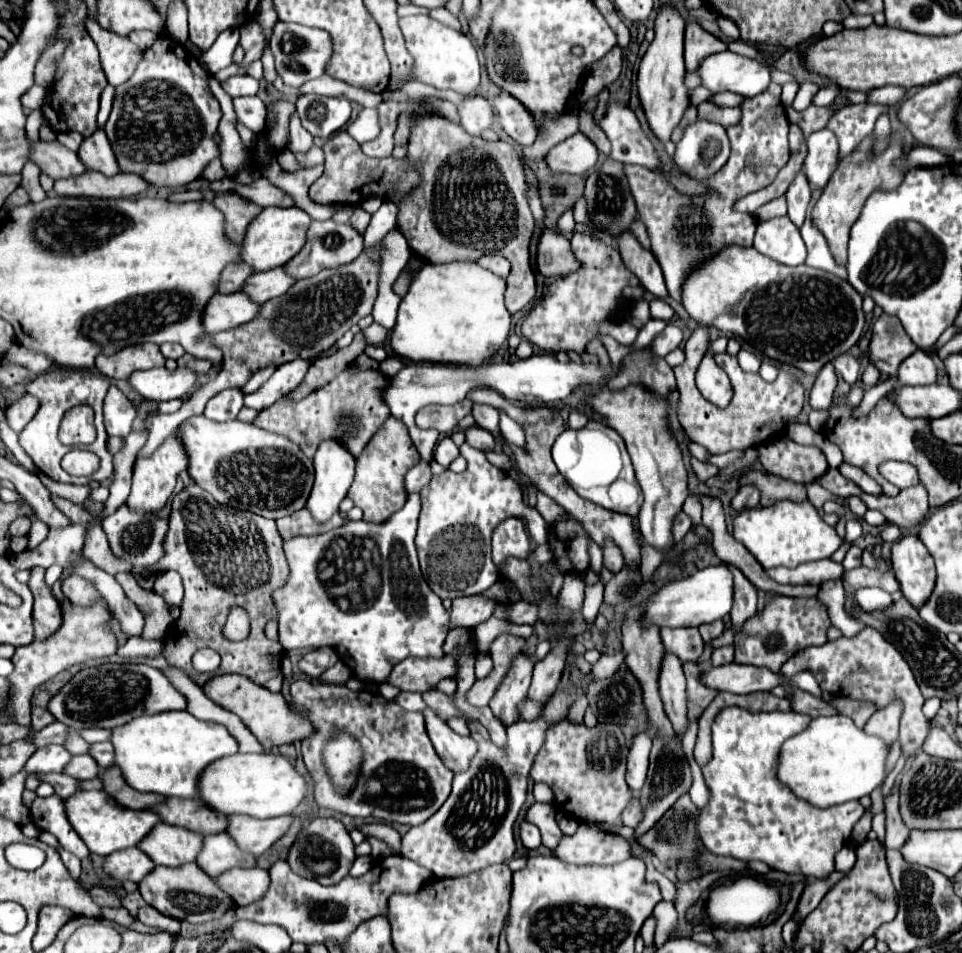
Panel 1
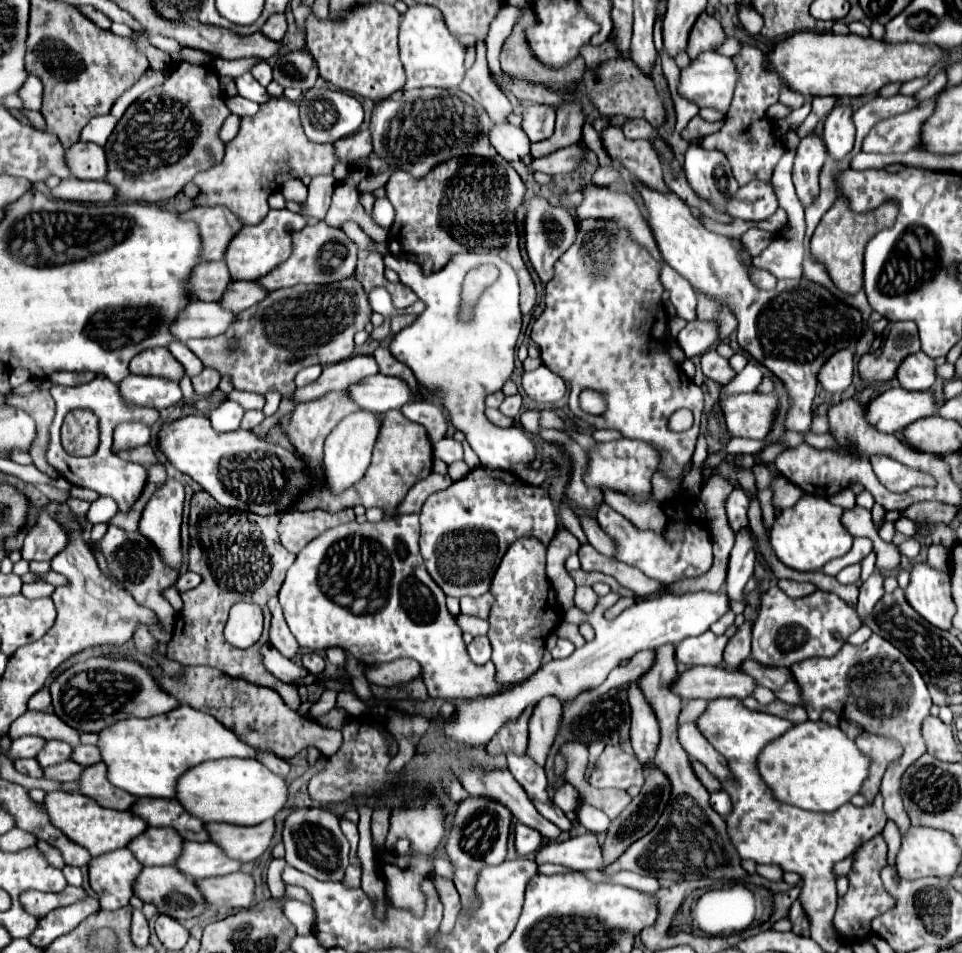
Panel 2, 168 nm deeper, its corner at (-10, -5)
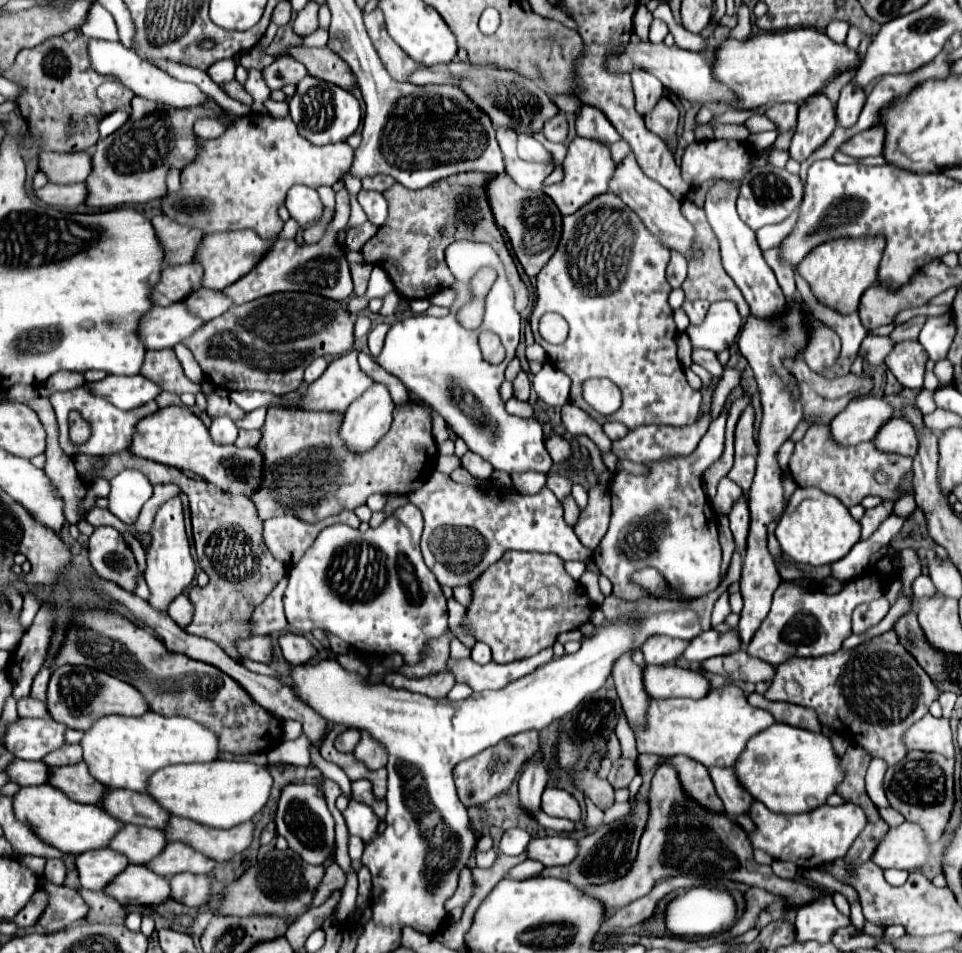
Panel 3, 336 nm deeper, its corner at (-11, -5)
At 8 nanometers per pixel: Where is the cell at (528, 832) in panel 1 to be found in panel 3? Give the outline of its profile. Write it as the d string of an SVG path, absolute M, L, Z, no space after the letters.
M509 828L509 830L505 830L505 834L503 834L501 842L499 842L499 848L507 856L519 856L527 848L529 840L531 840L531 834L527 830Z

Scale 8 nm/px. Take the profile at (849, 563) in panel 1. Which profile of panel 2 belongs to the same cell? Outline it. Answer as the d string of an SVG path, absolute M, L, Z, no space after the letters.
M874 572L860 588L860 596L858 596L858 604L856 604L856 612L860 616L860 620L868 618L876 606L876 602L880 600L880 596L884 596L884 588L882 588L884 576L880 572Z

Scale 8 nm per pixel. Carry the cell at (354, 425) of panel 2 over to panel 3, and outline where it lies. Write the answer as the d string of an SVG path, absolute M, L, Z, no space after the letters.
M373 384L347 410L339 428L339 438L345 448L359 456L371 450L391 426L391 412L395 404L383 384Z

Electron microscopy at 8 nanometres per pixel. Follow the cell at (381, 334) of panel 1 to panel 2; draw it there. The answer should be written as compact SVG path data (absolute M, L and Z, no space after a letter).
M398 314L398 316L394 316L394 318L392 318L392 334L400 332L402 328L406 328L406 326L412 324L416 318L418 318L416 314Z

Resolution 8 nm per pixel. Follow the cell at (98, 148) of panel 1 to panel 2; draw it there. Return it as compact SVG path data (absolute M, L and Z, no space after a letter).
M76 142L72 144L66 154L66 166L70 176L78 180L104 180L108 168L104 158L104 148L94 142Z

